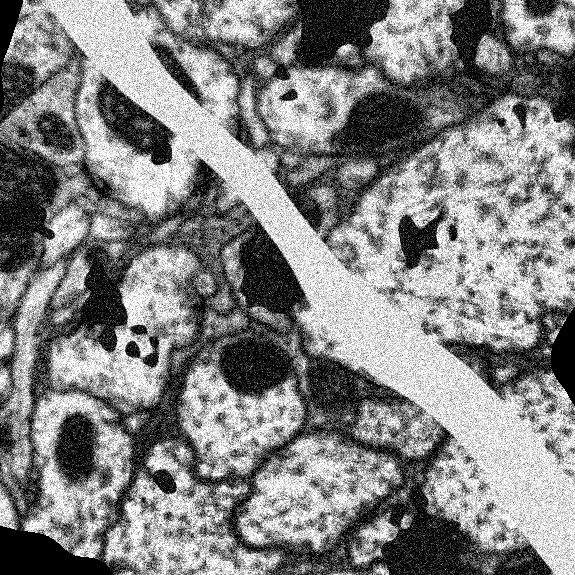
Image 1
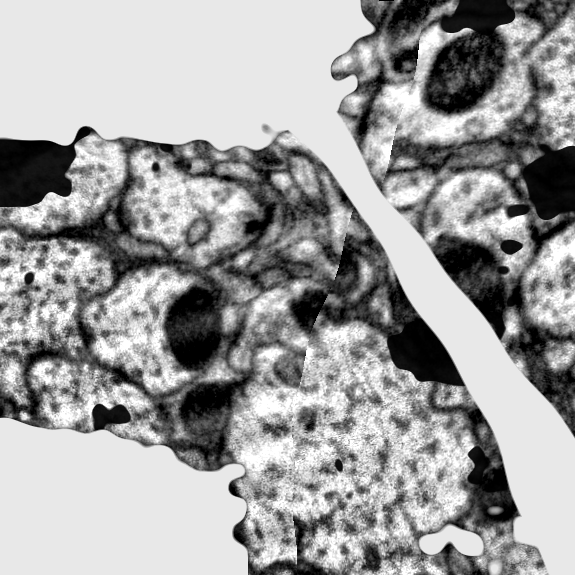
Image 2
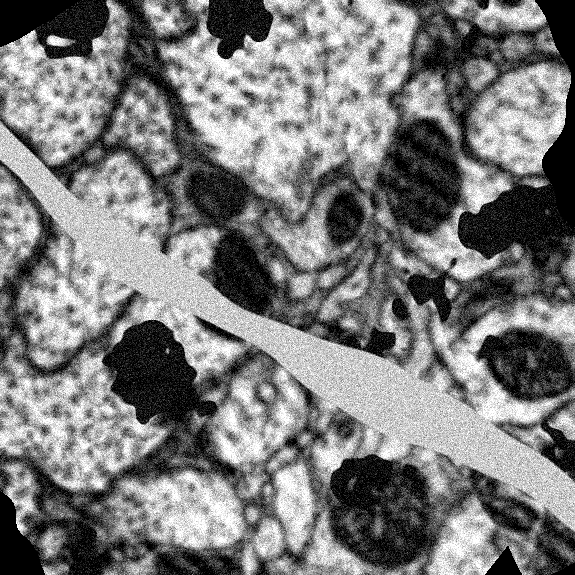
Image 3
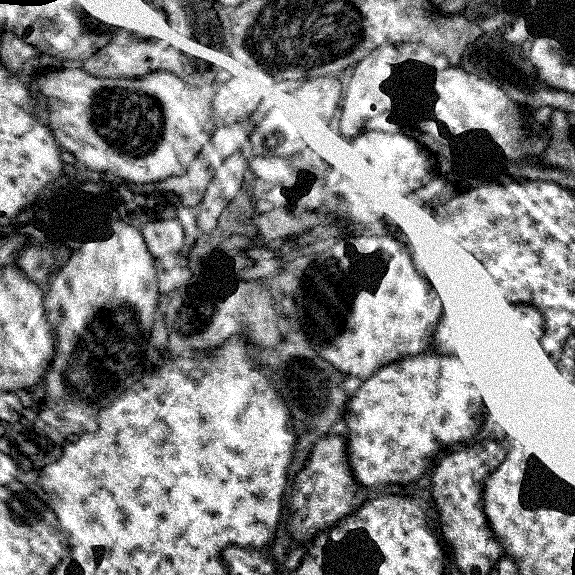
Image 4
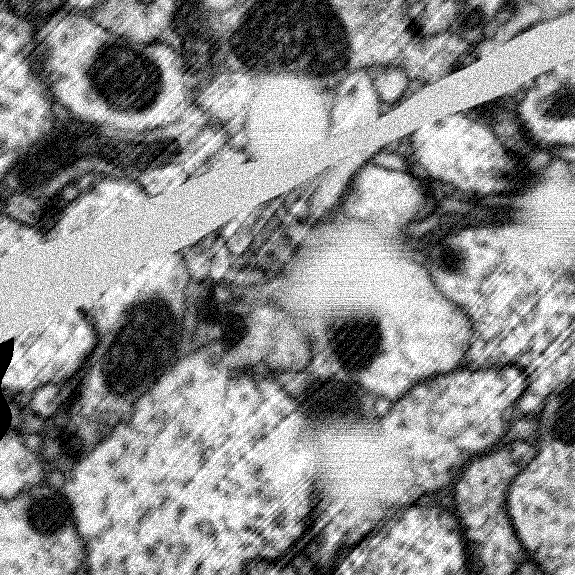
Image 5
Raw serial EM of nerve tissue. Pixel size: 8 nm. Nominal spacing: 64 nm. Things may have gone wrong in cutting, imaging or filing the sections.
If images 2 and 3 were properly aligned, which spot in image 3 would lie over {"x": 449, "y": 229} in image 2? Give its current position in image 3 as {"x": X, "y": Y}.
{"x": 440, "y": 239}

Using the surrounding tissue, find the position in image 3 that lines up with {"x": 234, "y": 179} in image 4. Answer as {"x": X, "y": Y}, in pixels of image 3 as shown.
{"x": 390, "y": 327}

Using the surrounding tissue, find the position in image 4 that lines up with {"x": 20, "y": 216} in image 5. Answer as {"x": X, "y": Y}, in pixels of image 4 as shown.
{"x": 24, "y": 268}

